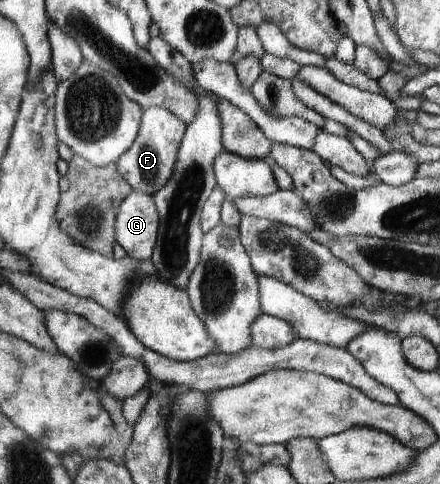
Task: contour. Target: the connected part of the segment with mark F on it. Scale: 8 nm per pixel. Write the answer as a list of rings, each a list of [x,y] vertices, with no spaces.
[[[162,107],[143,109],[138,136],[132,146],[115,162],[120,176],[133,191],[153,196],[167,185],[172,176],[179,148],[187,126]]]

